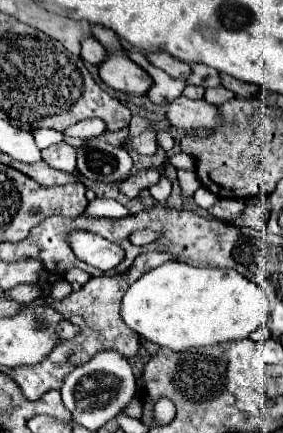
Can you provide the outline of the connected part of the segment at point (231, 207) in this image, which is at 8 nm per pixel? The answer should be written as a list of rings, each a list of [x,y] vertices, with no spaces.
[[[219,199],[219,201],[217,201],[213,207],[209,207],[207,211],[209,211],[213,217],[217,217],[217,219],[229,221],[229,219],[241,215],[243,207],[245,207],[243,199]]]

